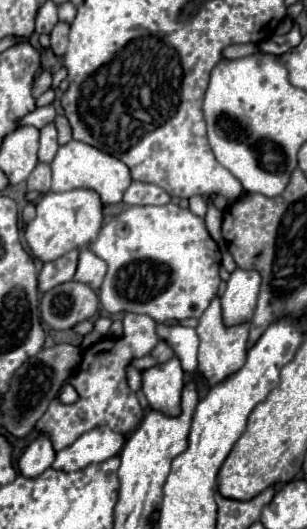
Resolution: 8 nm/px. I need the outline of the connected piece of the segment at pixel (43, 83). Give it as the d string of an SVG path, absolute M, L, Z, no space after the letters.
M42 71L40 77L38 77L36 83L34 83L32 95L34 95L34 97L40 97L40 95L50 87L50 85L52 85L52 73L50 73L50 71Z

